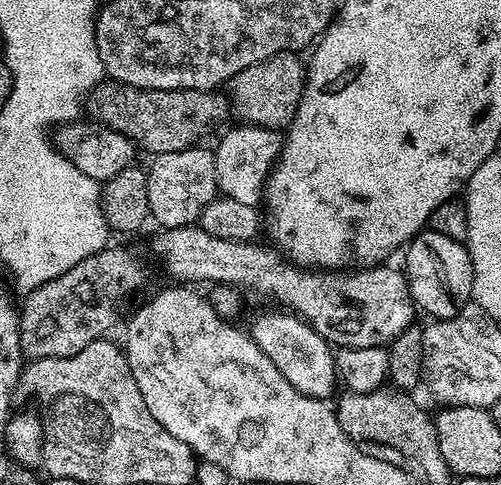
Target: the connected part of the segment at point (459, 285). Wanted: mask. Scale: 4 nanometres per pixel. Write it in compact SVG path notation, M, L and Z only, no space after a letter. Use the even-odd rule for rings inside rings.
M422 229L404 248L404 255L403 270L409 282L409 292L414 304L420 310L422 307L430 315L430 320L450 319L470 306L473 299L473 266L465 243L451 241L451 237L443 237L443 233Z

